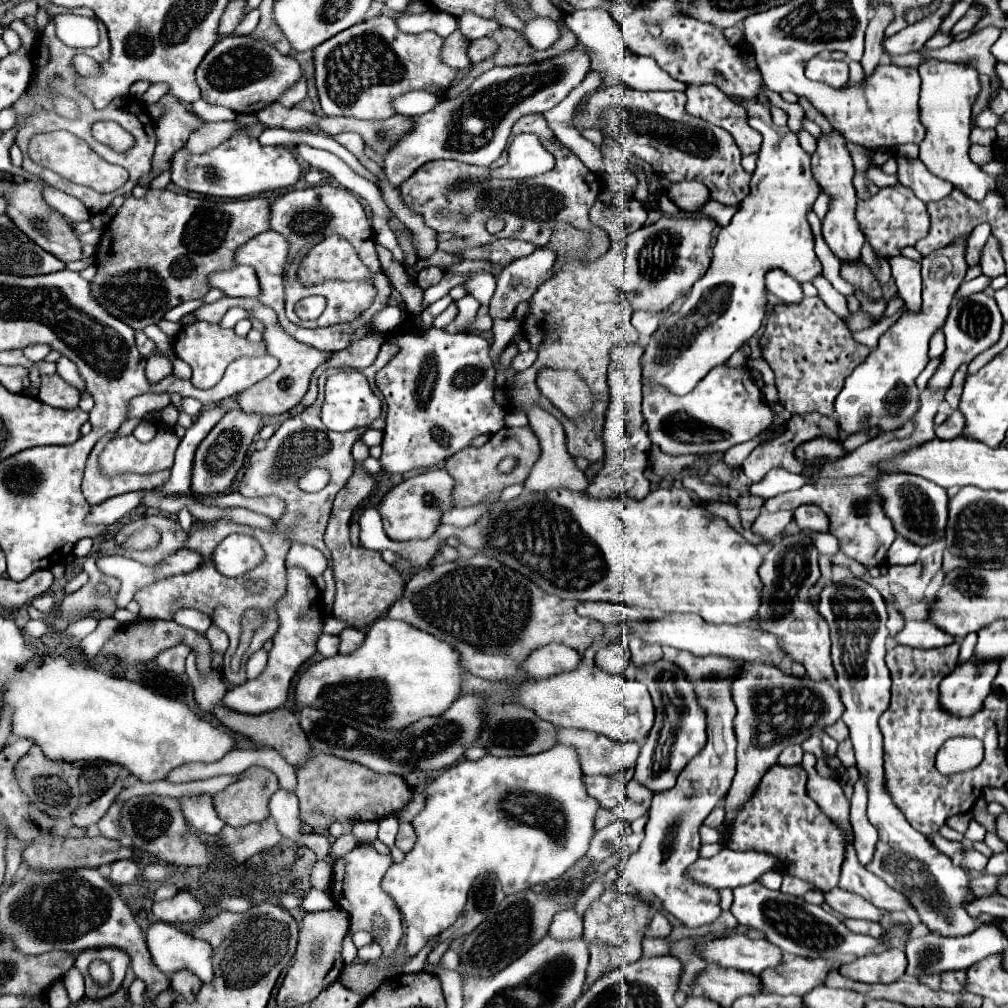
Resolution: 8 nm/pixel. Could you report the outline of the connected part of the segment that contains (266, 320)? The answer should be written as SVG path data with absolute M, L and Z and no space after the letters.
M221 298L221 300L217 300L217 302L203 304L194 311L193 314L199 321L218 324L221 318L223 318L223 314L225 314L229 308L233 308L233 306L241 306L241 308L249 310L253 318L257 318L259 322L265 324L263 340L265 340L265 344L267 345L267 352L279 360L279 368L277 368L275 372L271 372L265 380L253 384L253 386L247 388L245 392L237 394L233 400L235 400L245 412L257 412L257 414L261 414L261 416L283 414L283 412L295 408L297 404L301 404L301 398L303 398L305 392L307 392L309 378L311 378L313 370L329 358L329 352L321 352L321 350L315 350L315 348L311 348L311 346L299 344L297 340L293 340L291 336L287 336L287 334L283 332L283 328L279 326L279 322L277 322L277 314L275 314L271 308L267 308L267 306L263 306L261 302L257 302L257 298Z

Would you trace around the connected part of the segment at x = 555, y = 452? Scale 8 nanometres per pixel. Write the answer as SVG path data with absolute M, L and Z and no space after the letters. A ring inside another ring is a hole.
M525 408L525 414L529 418L531 430L535 432L535 436L541 442L541 458L535 462L529 478L525 480L525 490L531 490L531 492L547 492L551 488L585 490L589 486L589 480L585 478L583 470L577 468L575 460L569 456L569 452L565 448L565 432L561 428L561 422L557 422L555 416L545 412L543 408Z

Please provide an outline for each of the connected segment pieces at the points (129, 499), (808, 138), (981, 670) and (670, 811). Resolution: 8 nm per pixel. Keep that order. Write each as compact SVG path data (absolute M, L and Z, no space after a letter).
M127 492L127 494L121 494L117 498L109 498L97 506L93 506L87 520L91 524L105 524L105 526L115 524L127 512L137 508L143 502L143 496L145 496L145 492Z
M799 130L799 132L797 132L797 138L799 138L799 142L801 142L801 146L803 146L805 152L809 152L809 154L815 152L815 144L817 144L817 140L815 140L807 130Z
M971 656L965 660L965 664L959 664L953 672L949 672L949 676L945 676L945 680L939 684L941 704L945 710L955 716L975 714L981 708L985 696L991 694L999 666L999 658L981 660L979 656Z
M689 674L689 680L695 684L697 702L705 708L709 724L707 744L683 768L683 772L677 778L677 784L671 790L653 796L649 822L645 826L645 838L639 850L627 856L617 868L631 886L639 888L641 892L655 894L677 920L681 920L685 926L697 928L721 916L719 890L705 888L705 884L693 884L687 876L687 868L699 858L699 828L703 820L725 796L735 776L737 738L733 736L733 720L737 712L731 700L729 686L699 686L699 678L695 678L693 674Z

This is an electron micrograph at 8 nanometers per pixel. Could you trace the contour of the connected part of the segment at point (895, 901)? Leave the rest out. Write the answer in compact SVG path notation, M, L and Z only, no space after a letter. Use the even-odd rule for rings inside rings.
M853 846L847 848L843 870L841 870L841 878L839 878L839 888L845 888L845 890L849 890L853 894L859 894L861 898L869 900L877 908L911 910L909 902L905 900L905 896L901 892L889 888L881 878L873 876L871 872L867 872L859 864Z

